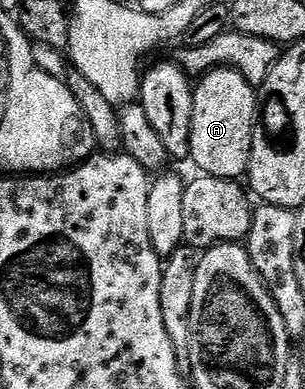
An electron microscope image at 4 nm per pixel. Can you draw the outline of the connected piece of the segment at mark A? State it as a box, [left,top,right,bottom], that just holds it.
[189,68,259,180]

